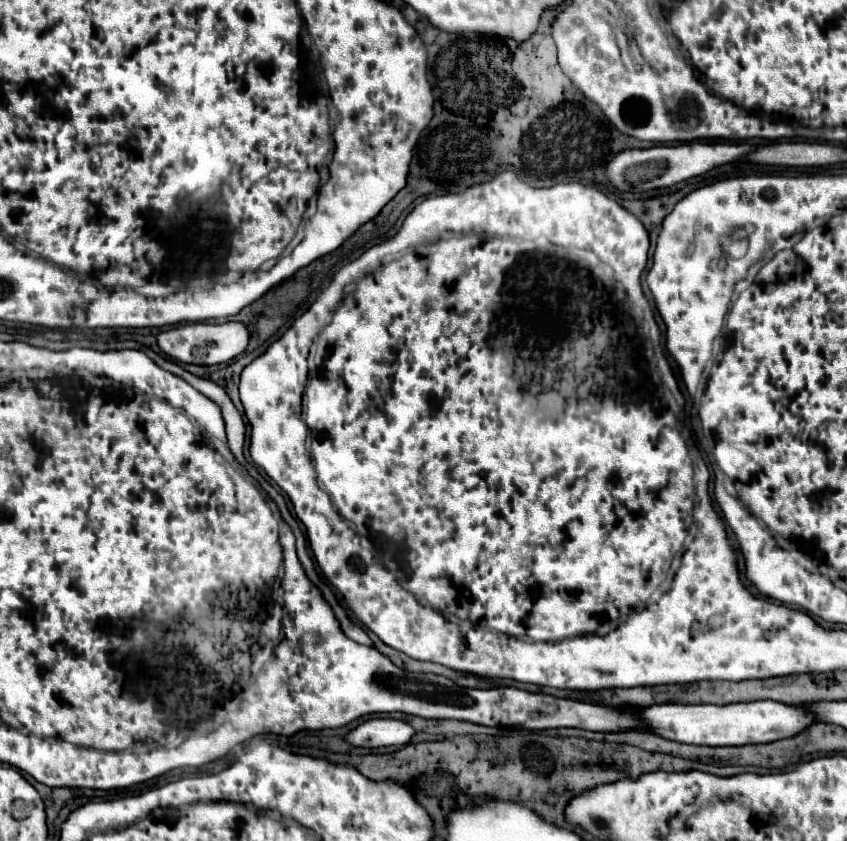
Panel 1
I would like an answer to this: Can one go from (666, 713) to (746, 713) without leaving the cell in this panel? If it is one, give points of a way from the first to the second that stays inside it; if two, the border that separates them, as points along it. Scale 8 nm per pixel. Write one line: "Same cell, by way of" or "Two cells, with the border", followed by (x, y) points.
Same cell, by way of (706, 716)

